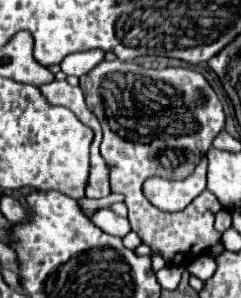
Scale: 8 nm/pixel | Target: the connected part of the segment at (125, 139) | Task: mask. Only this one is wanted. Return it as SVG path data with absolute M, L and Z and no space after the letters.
M101 61L81 77L81 89L71 87L63 81L51 81L39 87L41 95L49 105L61 105L71 109L95 133L91 143L91 163L85 195L95 199L107 197L111 193L111 181L113 191L125 195L131 229L143 239L145 245L161 251L167 263L183 265L183 261L191 261L199 253L205 253L219 239L219 233L213 229L213 217L223 209L219 199L213 193L203 191L193 201L193 205L187 205L183 211L165 213L155 209L145 199L143 183L149 177L189 177L197 163L209 151L213 139L223 131L223 105L207 79L199 71L187 67L145 69L131 61Z

